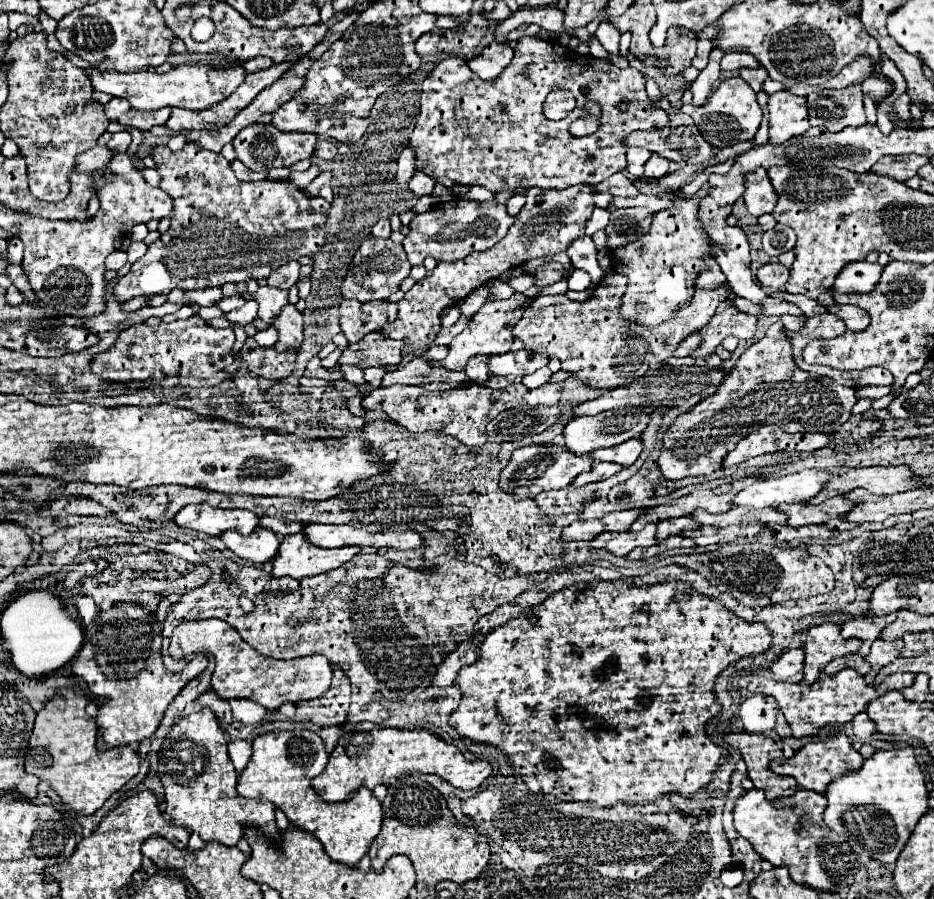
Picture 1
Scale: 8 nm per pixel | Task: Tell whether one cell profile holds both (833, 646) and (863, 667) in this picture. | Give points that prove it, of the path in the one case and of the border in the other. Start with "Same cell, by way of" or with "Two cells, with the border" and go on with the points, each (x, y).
Two cells, with the border (823, 674), (826, 665), (828, 663), (831, 663), (834, 659), (837, 659), (838, 657), (843, 657), (844, 655), (851, 655), (858, 652)

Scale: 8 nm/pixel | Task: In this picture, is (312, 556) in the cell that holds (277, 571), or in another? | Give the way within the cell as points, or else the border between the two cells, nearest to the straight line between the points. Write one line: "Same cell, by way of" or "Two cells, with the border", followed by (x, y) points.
Same cell, by way of (303, 557)

